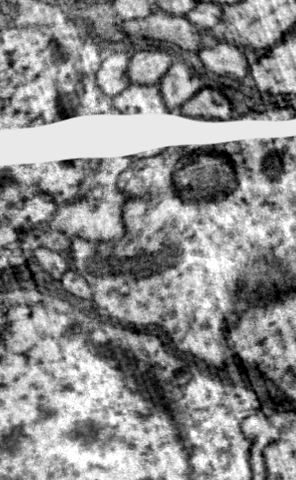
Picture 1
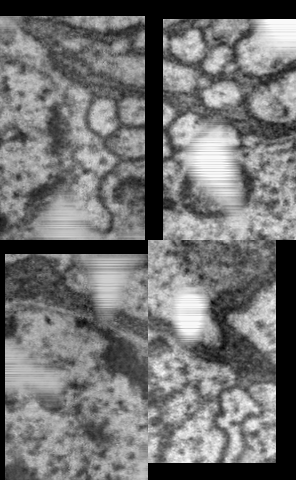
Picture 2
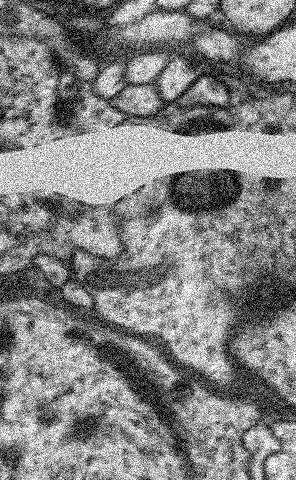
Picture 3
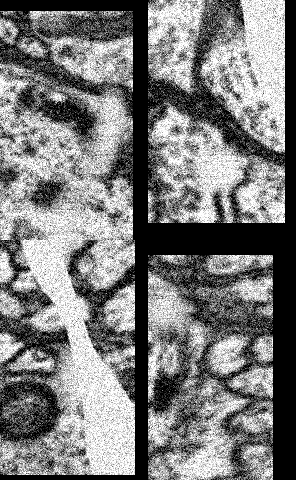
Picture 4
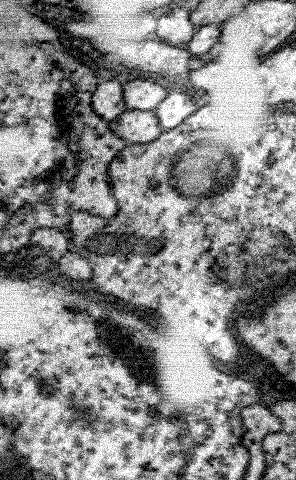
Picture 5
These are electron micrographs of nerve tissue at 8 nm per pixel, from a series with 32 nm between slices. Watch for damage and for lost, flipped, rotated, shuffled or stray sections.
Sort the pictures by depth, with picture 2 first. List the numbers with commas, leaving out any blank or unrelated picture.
2, 5, 3, 1, 4

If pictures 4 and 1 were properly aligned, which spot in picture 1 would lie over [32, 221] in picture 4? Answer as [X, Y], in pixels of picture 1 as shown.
[68, 459]

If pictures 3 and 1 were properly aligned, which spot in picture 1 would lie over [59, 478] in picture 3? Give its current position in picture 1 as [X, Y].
[59, 473]

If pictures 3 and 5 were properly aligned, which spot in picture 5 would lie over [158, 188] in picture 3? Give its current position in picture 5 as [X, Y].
[157, 166]

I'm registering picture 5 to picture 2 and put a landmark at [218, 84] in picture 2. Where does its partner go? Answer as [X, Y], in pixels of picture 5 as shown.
[204, 65]

